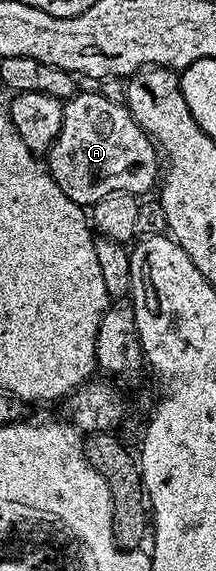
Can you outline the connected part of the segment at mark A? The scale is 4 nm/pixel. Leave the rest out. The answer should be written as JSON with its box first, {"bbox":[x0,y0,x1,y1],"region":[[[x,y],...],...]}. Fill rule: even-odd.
{"bbox":[48,93,160,207],"region":[[[75,93],[62,108],[62,123],[56,140],[48,151],[48,169],[54,182],[76,205],[93,207],[95,202],[104,200],[109,194],[149,195],[160,178],[160,151],[154,141],[136,124],[129,110],[121,101],[113,102],[102,94]]]}

